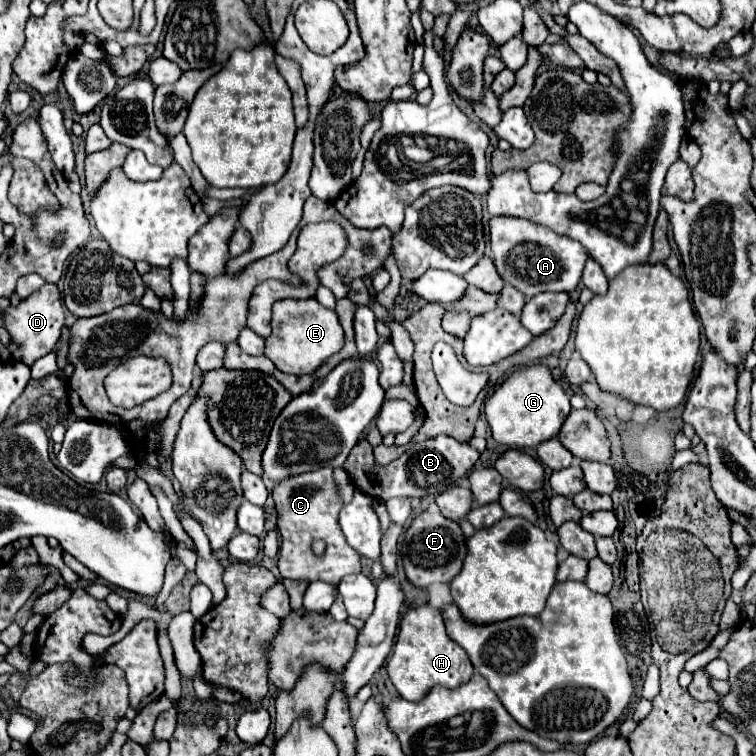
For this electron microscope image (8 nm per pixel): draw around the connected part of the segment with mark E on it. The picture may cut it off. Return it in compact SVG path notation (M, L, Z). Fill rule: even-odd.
M286 298L274 304L272 314L272 334L266 338L266 356L284 374L312 374L316 372L332 354L340 352L344 346L344 332L334 310L324 308L316 298L294 300Z

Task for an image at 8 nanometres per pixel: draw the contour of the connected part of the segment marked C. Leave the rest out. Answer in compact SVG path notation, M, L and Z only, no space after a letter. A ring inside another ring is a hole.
M320 468L314 472L292 476L272 490L272 498L278 512L278 532L282 536L278 560L280 572L292 572L292 580L322 580L332 586L338 586L346 574L360 572L360 554L346 542L346 536L342 534L338 524L338 512L344 502L336 492L332 468ZM314 540L326 542L324 554L316 556L312 552Z

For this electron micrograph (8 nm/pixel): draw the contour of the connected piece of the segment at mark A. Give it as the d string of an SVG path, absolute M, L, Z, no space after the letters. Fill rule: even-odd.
M492 218L490 220L490 248L494 264L500 276L518 288L526 298L532 298L540 292L572 292L584 270L588 254L584 246L568 236L560 236L550 228L542 228L534 222L520 218Z

